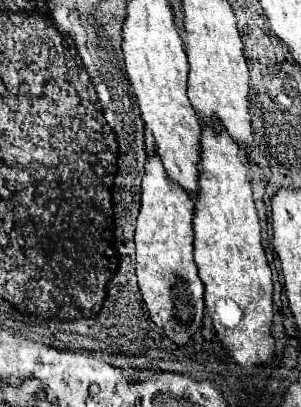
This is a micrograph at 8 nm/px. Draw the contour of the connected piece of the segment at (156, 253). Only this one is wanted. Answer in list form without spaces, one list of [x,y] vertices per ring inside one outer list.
[[[146,153],[142,175],[142,203],[136,243],[136,275],[142,299],[152,321],[178,345],[184,345],[190,335],[202,325],[204,315],[204,285],[198,277],[193,256],[194,233],[192,219],[194,200],[184,187],[170,181],[158,153]]]

